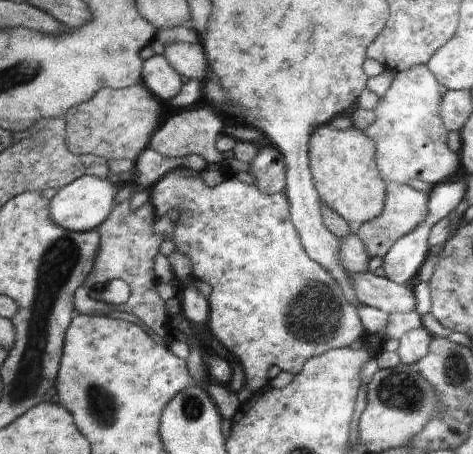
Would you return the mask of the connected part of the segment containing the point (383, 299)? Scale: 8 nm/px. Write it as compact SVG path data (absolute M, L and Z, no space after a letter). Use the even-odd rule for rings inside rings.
M346 269L346 274L352 278L352 288L358 302L386 314L416 311L413 284L399 285L388 277L380 277L369 271L362 274Z

